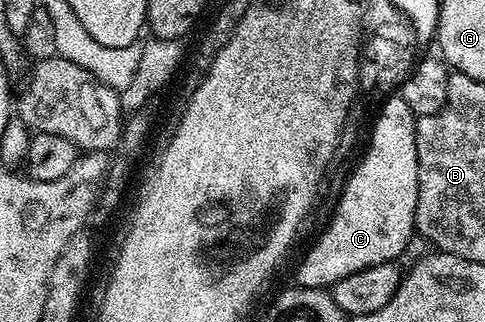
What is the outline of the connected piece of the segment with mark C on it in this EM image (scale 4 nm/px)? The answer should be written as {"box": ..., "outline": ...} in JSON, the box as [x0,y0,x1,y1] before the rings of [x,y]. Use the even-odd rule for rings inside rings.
{"box":[295,97,418,289],"outline":[[[388,97],[383,102],[364,160],[353,169],[352,176],[350,171],[331,218],[319,232],[320,240],[305,253],[296,271],[295,282],[301,287],[328,289],[342,281],[342,277],[350,277],[350,273],[399,260],[408,242],[414,239],[418,205],[418,115],[401,97]]]}

